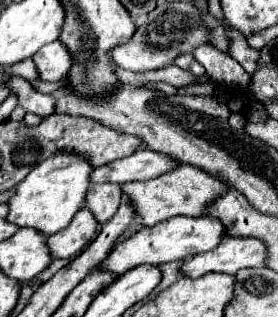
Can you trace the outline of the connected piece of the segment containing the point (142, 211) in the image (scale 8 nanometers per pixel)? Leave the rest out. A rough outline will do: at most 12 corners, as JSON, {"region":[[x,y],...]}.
{"region":[[192,165],[122,185],[144,227],[200,217],[224,183]]}

